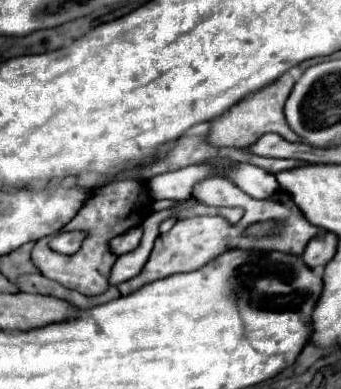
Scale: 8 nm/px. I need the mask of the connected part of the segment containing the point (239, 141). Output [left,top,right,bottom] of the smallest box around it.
[206,73,302,148]

